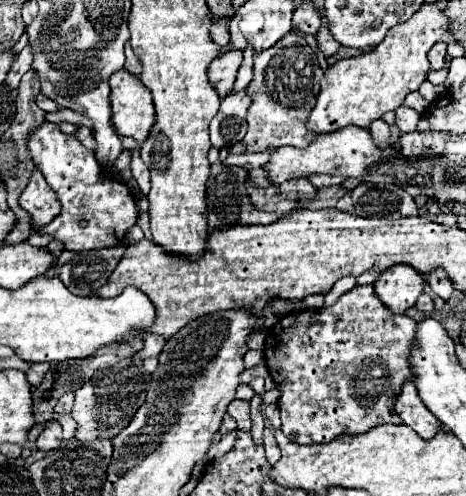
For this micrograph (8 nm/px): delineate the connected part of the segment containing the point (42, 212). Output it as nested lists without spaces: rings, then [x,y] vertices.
[[[38,167],[32,171],[30,181],[20,195],[20,207],[32,215],[32,227],[46,225],[60,213],[58,195],[46,183]]]

